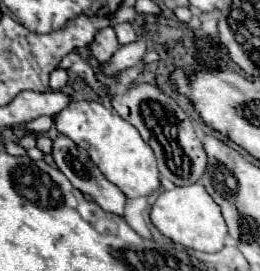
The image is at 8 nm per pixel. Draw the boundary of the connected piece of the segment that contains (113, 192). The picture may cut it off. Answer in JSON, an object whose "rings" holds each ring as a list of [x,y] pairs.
{"rings":[[[61,134],[53,142],[53,158],[57,168],[77,190],[91,196],[105,212],[123,216],[127,196],[99,172],[83,148]]]}

